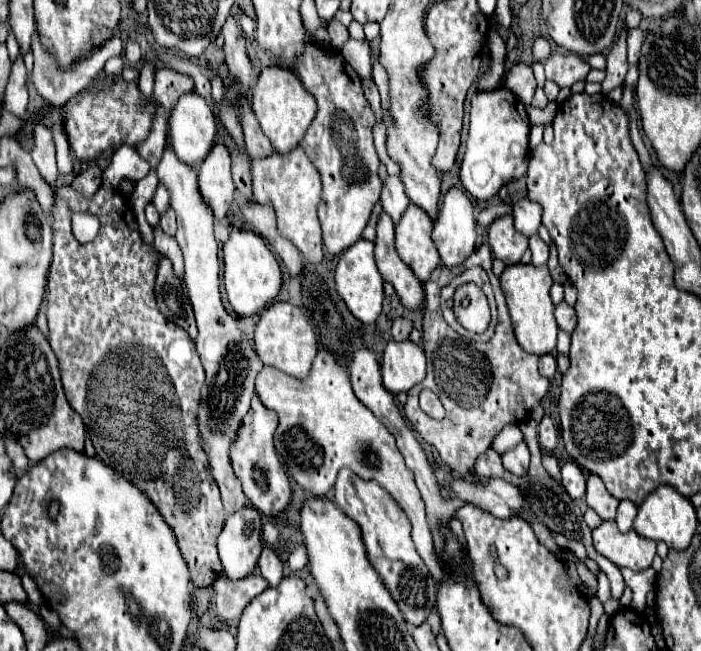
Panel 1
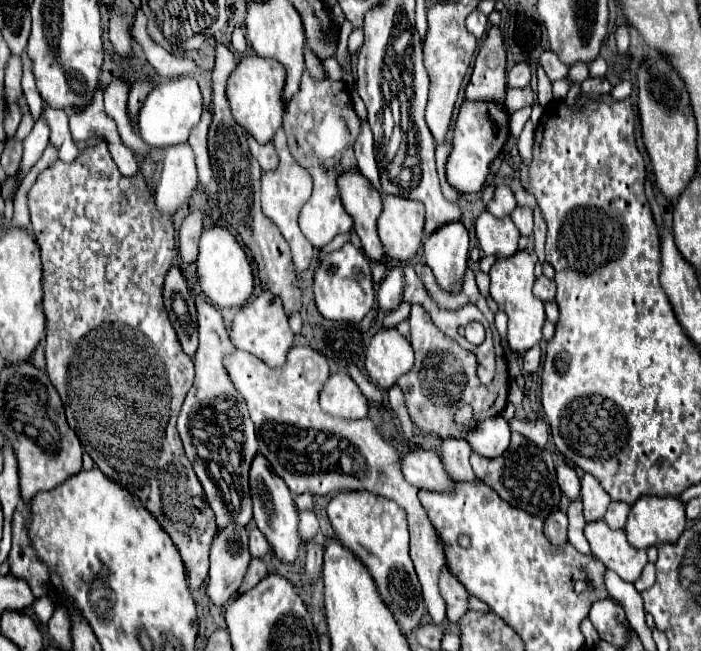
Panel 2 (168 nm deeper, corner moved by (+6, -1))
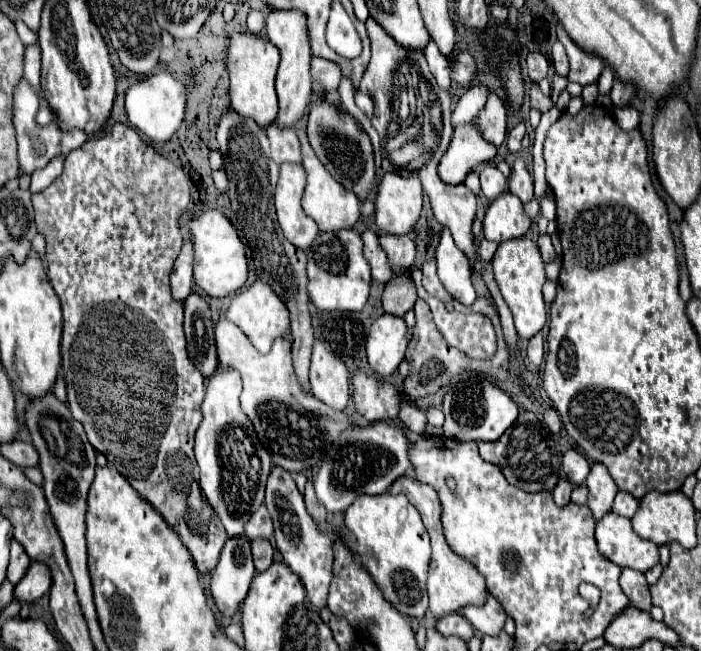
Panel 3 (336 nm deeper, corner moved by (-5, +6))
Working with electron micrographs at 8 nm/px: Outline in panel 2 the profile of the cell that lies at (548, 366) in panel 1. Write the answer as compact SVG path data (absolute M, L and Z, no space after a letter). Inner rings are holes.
M533 346L533 348L529 348L529 350L523 354L521 368L531 374L531 372L535 372L535 370L539 368L539 364L541 364L541 348L539 348L539 346Z

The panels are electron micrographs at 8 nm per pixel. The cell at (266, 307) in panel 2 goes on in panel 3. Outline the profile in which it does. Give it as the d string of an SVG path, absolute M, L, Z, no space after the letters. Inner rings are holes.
M256 281L252 287L244 287L240 293L234 295L230 309L226 311L226 319L238 325L248 339L260 349L260 353L268 353L272 349L272 343L278 337L284 337L290 331L290 311L284 305L284 301L262 281Z

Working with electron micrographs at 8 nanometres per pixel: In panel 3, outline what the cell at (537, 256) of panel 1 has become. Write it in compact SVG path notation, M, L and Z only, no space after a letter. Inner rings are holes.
M522 159L514 161L512 167L512 175L508 179L508 191L512 195L516 195L522 203L530 203L534 199L534 183L532 183L532 175L526 169Z

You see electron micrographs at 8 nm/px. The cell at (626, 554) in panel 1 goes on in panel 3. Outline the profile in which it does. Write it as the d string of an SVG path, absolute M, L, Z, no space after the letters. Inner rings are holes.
M612 511L596 521L596 543L600 553L620 567L648 571L660 561L658 545L640 539L632 529L630 519Z

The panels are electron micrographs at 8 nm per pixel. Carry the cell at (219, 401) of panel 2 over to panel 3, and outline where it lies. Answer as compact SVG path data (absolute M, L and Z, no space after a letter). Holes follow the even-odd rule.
M218 363L216 373L206 377L206 397L202 401L202 423L196 431L196 461L200 467L200 487L230 537L242 535L250 515L264 503L266 477L272 459L260 443L252 421L240 407L242 381L232 367Z

